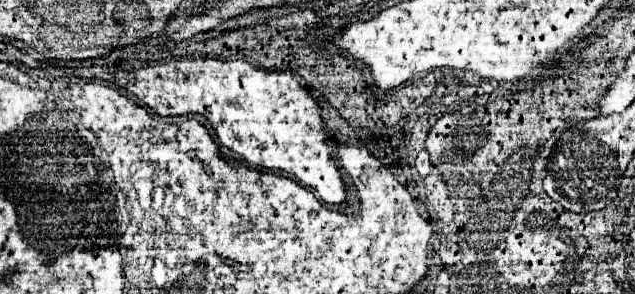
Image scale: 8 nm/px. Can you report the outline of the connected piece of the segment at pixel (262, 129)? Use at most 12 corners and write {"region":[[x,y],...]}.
{"region":[[182,58],[114,80],[160,116],[346,202],[318,102],[290,70]]}

